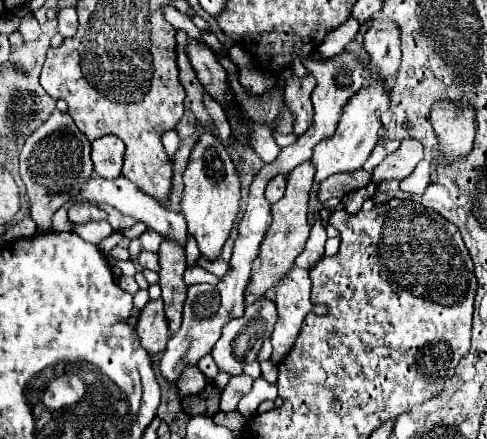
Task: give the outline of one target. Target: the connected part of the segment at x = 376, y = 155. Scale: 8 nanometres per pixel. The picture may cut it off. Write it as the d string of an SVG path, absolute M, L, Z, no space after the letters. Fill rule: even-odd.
M379 143L379 145L373 149L373 153L371 153L369 161L363 165L363 169L365 169L365 171L373 171L373 169L375 169L375 167L377 167L377 165L387 157L387 155L389 155L389 153L387 153L385 145L381 145L381 143Z

